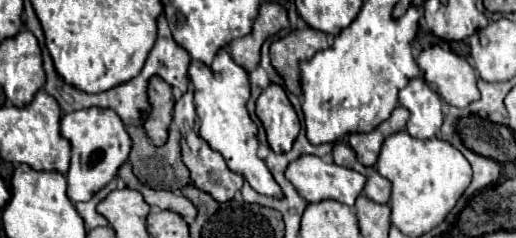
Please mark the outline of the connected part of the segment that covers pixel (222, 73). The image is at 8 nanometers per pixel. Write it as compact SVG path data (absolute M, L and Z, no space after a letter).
M220 49L212 67L206 67L200 61L190 63L190 79L194 83L194 105L200 117L200 137L218 151L228 167L234 173L240 173L254 191L268 197L282 197L280 185L274 181L266 163L256 155L258 151L258 127L250 119L246 111L246 103L250 99L250 81L248 73L234 63L226 49Z

